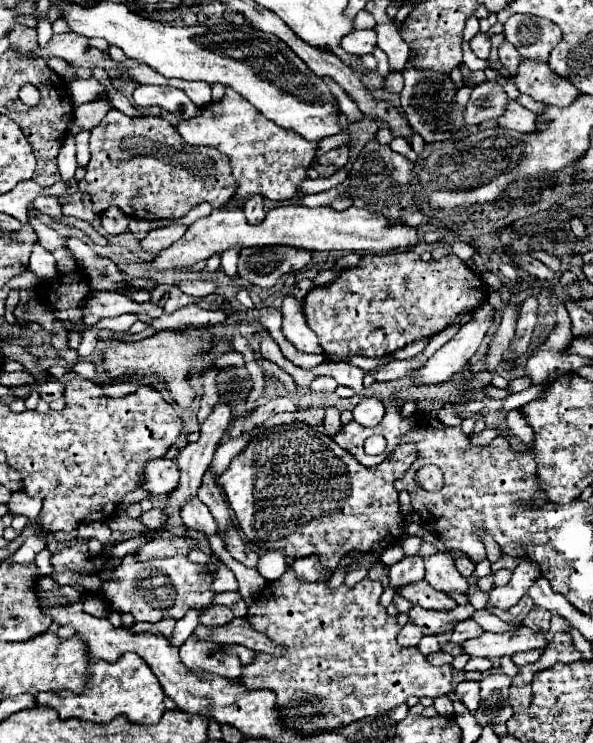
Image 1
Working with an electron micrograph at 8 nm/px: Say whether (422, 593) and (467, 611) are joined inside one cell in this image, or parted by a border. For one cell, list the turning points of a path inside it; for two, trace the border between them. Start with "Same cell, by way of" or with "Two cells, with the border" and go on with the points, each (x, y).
Two cells, with the border (414, 605), (422, 606), (427, 610), (438, 611), (452, 610), (458, 606)

